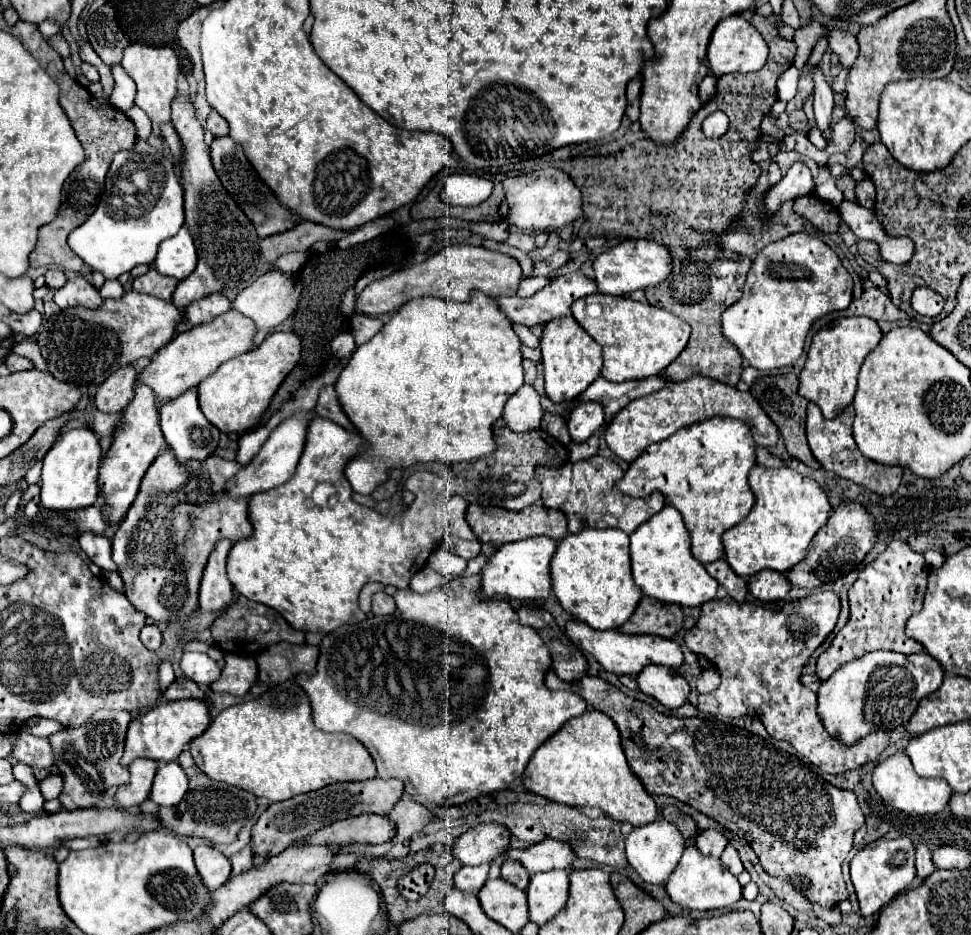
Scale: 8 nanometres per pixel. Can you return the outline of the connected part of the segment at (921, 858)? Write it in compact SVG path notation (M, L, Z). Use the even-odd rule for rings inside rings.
M926 844L916 846L916 870L920 878L928 878L936 870L936 866L932 864L932 852Z

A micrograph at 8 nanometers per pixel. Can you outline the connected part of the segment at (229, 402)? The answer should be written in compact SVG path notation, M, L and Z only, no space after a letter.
M270 332L256 350L244 352L220 364L220 368L198 384L198 400L204 416L220 432L244 434L258 426L282 380L300 360L300 338L294 332Z

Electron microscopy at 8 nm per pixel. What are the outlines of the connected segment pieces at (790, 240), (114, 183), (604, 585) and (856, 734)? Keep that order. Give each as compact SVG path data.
M798 232L778 242L772 242L758 252L748 272L742 298L734 302L730 308L726 308L722 314L722 332L728 340L732 340L732 344L738 348L742 358L750 362L750 366L758 370L774 370L794 364L798 360L798 356L804 350L802 346L806 334L816 318L834 310L844 310L850 306L850 302L852 302L852 276L842 266L836 252L832 252L816 236Z
M138 138L130 150L116 152L96 212L70 232L68 246L92 270L100 270L104 278L112 280L138 264L152 264L160 242L172 238L182 224L182 186L172 162L146 140Z
M616 528L582 530L578 534L568 534L558 542L550 566L552 592L568 614L596 630L614 630L632 616L642 596L640 588L632 584L628 544L628 534Z
M892 650L868 652L842 664L820 684L818 716L830 736L850 746L872 732L890 732L896 726L904 726L918 708L918 702L940 688L942 678L944 670L940 662L932 660L928 652L912 654L910 658Z

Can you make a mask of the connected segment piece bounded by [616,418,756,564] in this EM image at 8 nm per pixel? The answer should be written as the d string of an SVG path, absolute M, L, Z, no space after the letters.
M708 418L704 422L696 422L692 426L680 428L670 438L648 446L626 470L624 478L618 480L618 488L632 496L632 498L646 498L652 492L662 492L666 496L666 502L678 508L684 516L686 528L692 536L692 554L702 564L714 562L722 558L724 546L722 546L722 534L732 528L736 522L744 520L752 506L754 506L754 494L748 486L748 472L756 464L756 444L752 438L752 432L748 424L734 418Z

